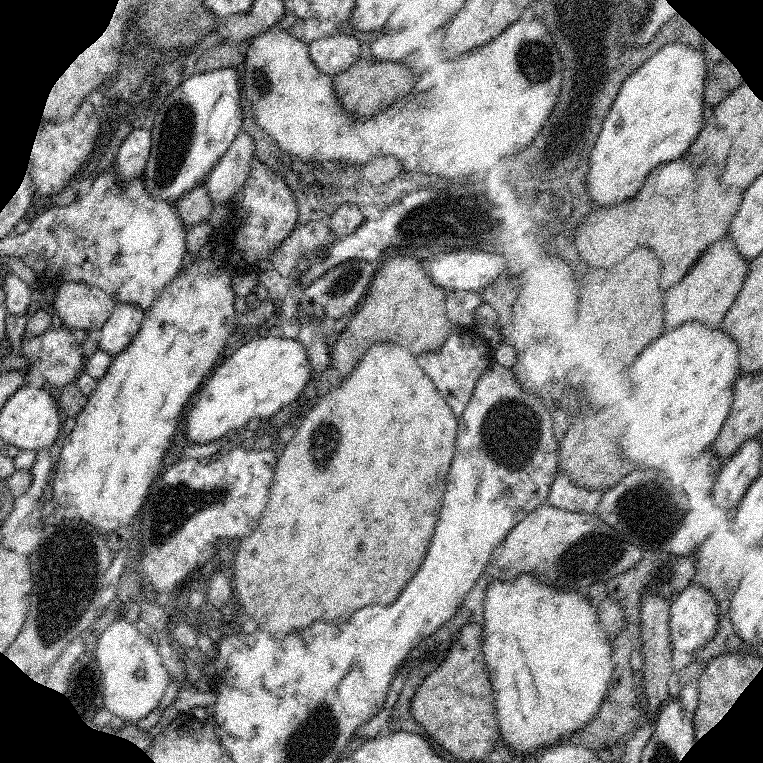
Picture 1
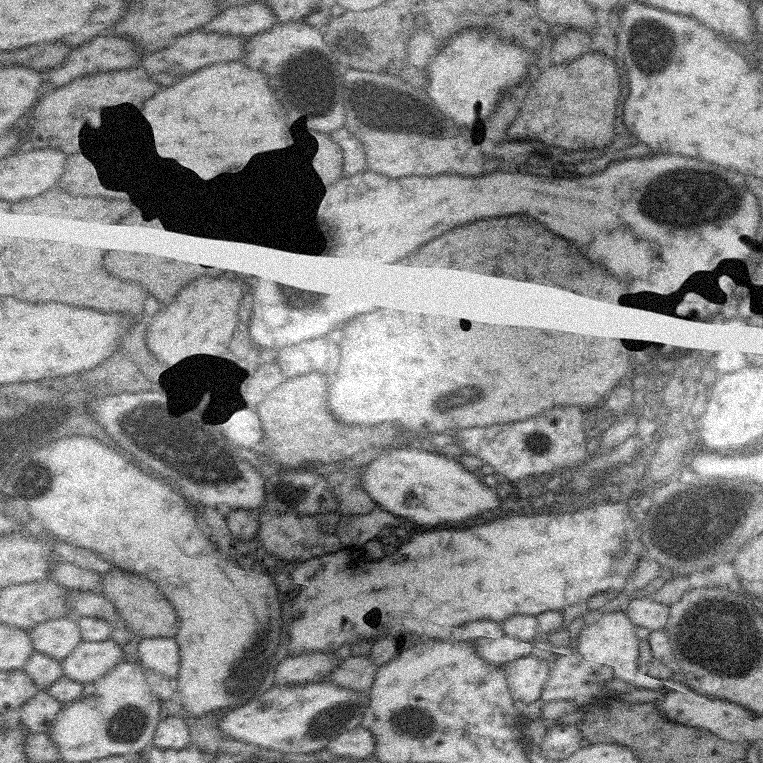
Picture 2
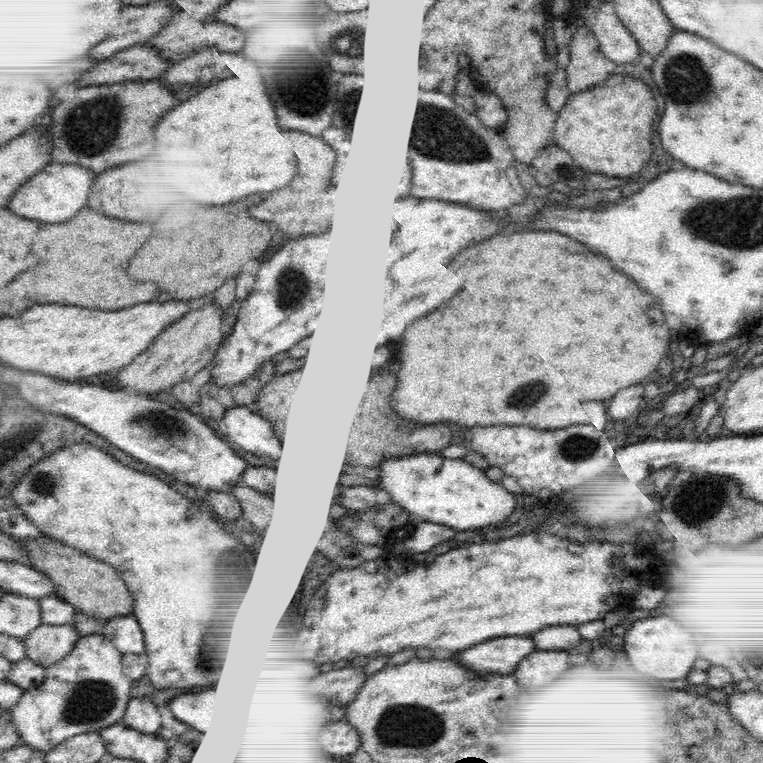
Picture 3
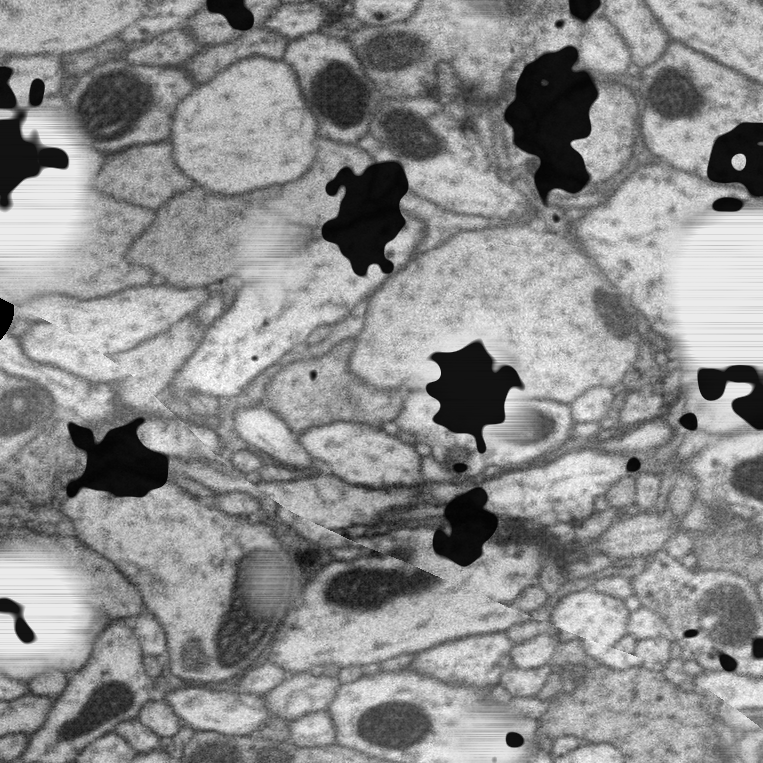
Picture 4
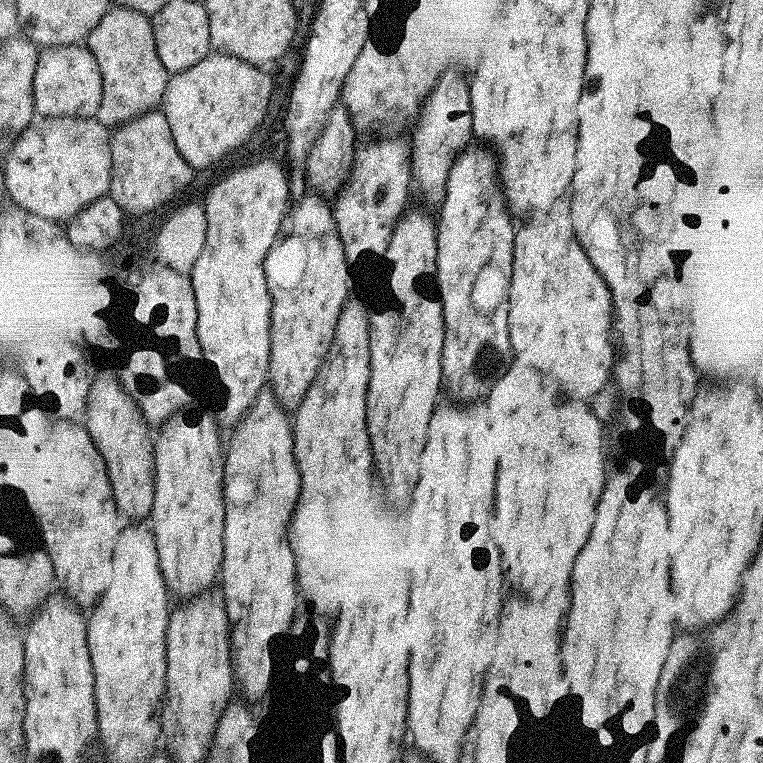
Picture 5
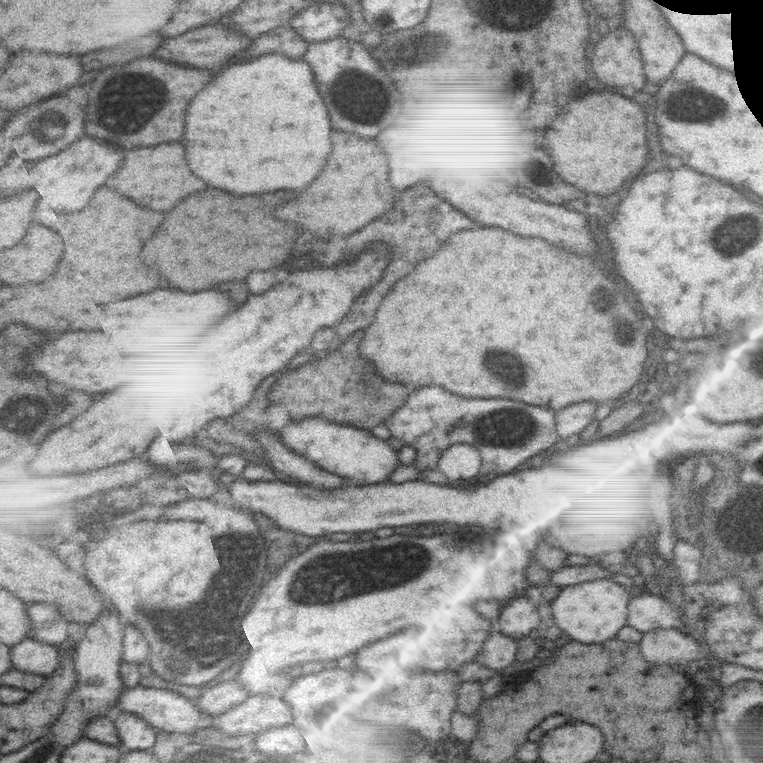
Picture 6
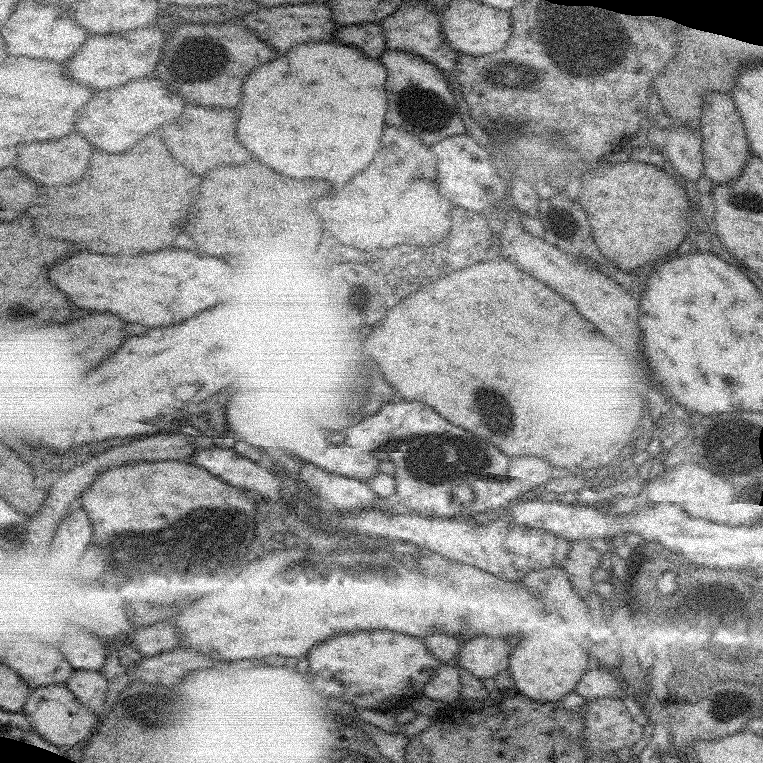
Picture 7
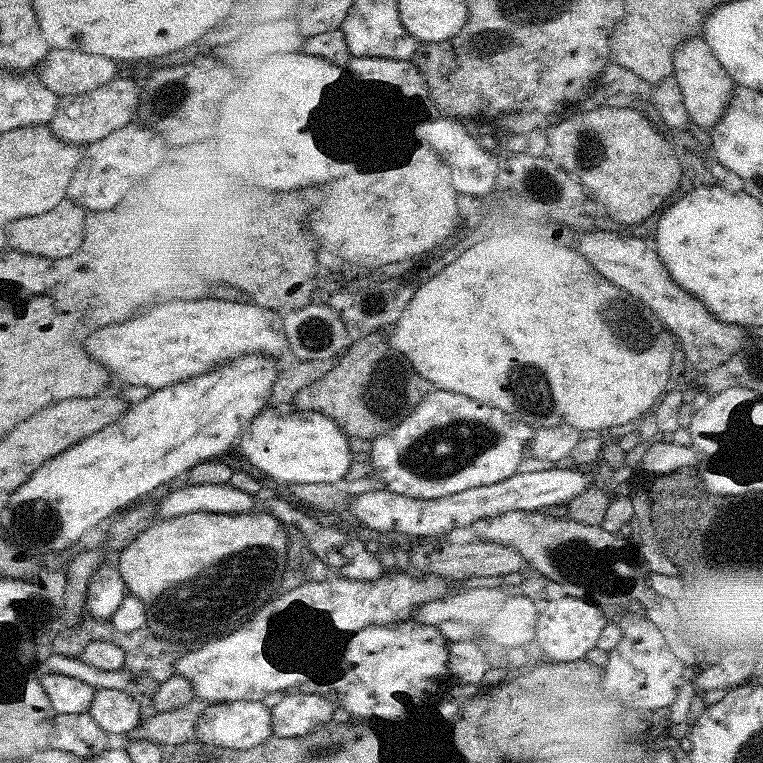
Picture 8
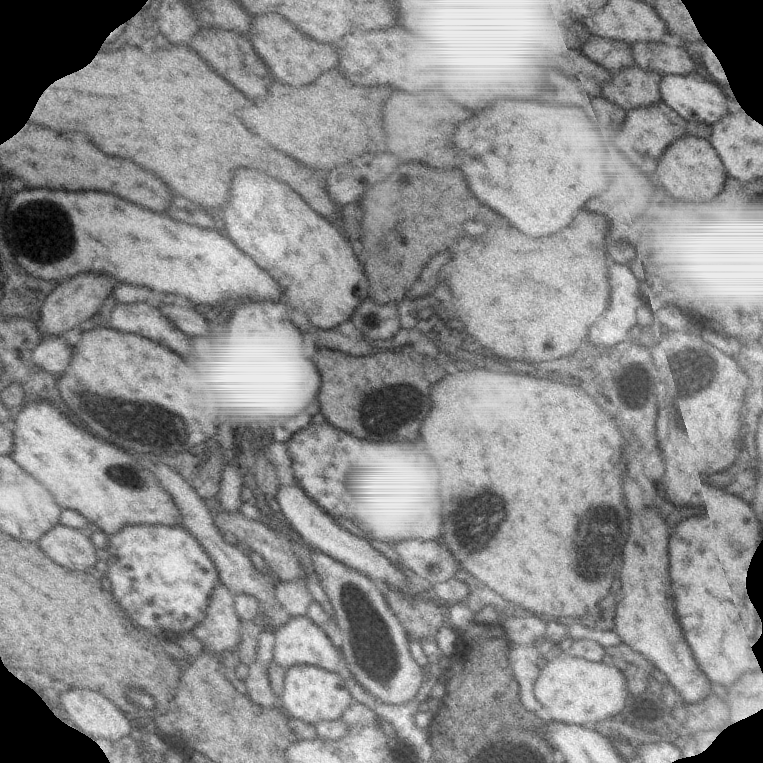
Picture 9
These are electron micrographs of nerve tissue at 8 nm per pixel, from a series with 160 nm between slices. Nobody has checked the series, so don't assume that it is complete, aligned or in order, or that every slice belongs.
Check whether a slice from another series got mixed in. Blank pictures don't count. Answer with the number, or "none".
5

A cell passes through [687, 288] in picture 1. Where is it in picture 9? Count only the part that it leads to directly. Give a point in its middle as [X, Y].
[416, 126]

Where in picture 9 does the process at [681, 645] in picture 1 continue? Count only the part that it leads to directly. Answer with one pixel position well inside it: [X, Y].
[690, 171]

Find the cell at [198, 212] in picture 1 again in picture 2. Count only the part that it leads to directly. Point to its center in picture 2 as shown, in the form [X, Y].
[357, 674]

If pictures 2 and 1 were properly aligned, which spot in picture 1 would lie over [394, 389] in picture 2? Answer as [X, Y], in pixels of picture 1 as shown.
[370, 414]

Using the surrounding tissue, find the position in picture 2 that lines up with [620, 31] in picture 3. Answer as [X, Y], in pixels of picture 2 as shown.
[596, 15]

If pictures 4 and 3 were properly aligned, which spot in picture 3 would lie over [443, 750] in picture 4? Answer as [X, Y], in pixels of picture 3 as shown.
[446, 755]

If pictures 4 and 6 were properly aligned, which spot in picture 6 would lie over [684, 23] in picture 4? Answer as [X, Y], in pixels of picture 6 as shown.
[686, 25]

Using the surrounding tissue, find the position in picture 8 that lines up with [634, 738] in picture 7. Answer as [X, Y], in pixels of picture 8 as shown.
[682, 675]

